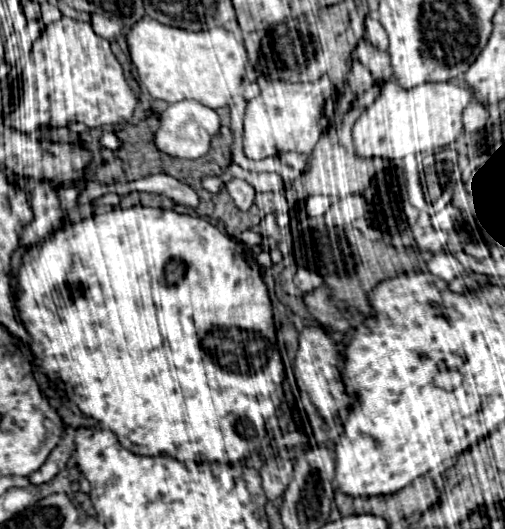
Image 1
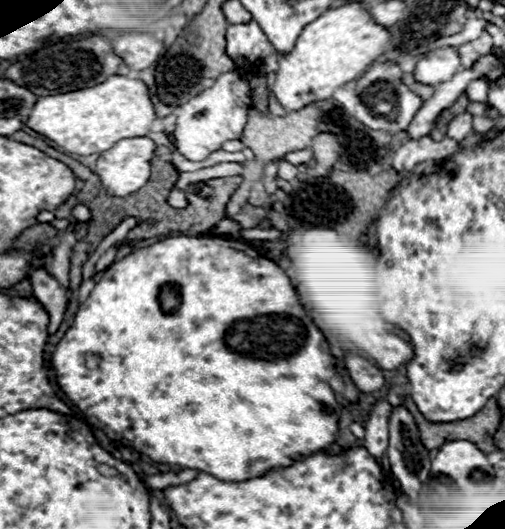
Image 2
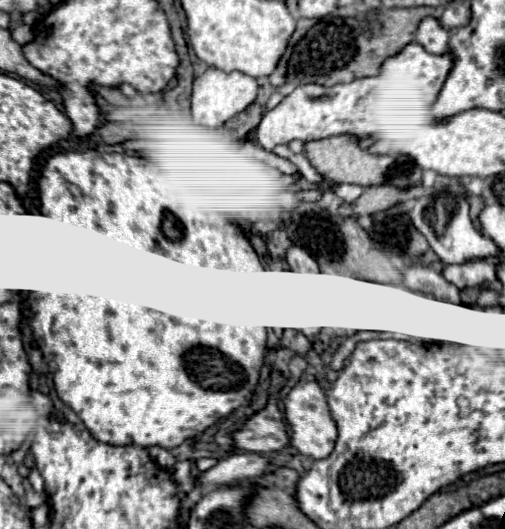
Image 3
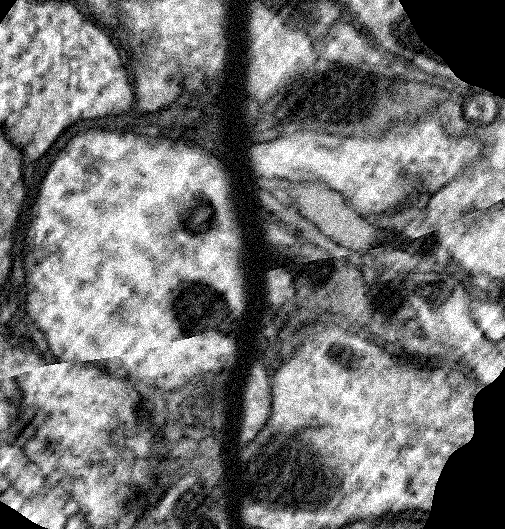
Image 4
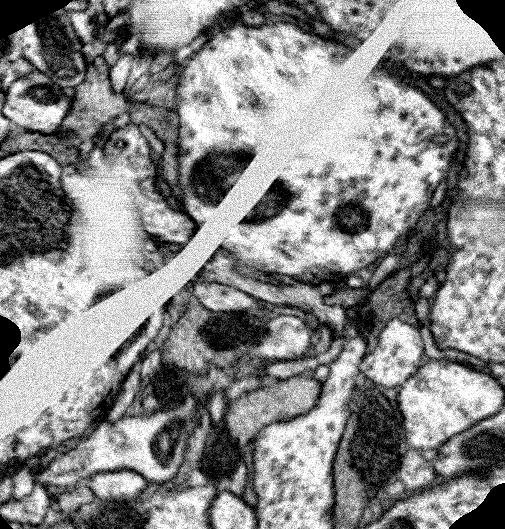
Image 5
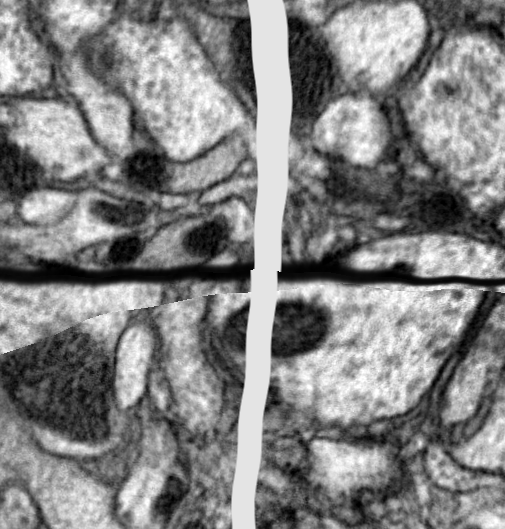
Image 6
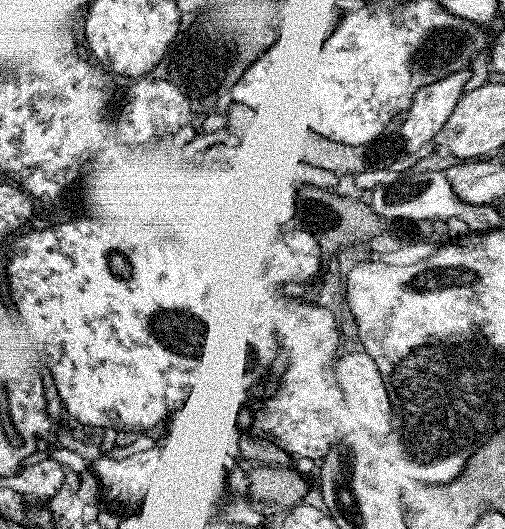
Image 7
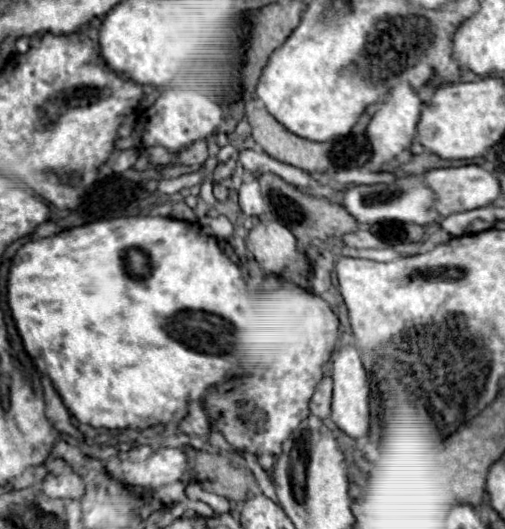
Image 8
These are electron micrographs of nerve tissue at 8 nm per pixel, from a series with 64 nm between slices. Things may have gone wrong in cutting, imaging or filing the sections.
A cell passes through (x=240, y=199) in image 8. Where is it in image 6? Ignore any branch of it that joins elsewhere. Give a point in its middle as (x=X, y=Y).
(x=241, y=227)

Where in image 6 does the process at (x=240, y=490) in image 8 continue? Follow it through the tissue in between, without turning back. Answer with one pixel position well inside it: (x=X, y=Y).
(x=216, y=467)

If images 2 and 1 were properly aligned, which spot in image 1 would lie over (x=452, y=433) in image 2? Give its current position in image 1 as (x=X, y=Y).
(x=363, y=504)

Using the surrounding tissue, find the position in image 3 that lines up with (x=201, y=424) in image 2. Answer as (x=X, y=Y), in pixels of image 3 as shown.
(x=111, y=387)

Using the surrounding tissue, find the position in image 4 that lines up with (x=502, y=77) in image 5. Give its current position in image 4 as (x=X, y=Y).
(x=5, y=108)

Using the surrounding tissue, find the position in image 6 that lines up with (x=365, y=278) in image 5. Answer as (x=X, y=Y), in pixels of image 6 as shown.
(x=362, y=230)

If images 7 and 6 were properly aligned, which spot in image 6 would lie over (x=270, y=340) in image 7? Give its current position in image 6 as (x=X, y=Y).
(x=220, y=308)

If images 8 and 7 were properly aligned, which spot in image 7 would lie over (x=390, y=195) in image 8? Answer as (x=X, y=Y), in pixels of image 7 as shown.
(x=408, y=193)

